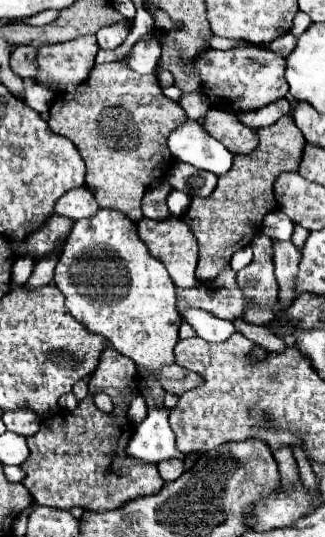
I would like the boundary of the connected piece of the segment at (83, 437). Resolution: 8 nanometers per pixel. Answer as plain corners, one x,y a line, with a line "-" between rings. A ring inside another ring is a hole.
108,347
102,353
100,365
90,375
88,397
82,399
74,411
42,419
40,431
26,439
30,457
22,465
22,471
26,473
22,485
30,491
36,505
66,511
70,507
108,511
122,507
126,501
138,495
152,495
162,489
164,481
156,465
136,465
136,461
126,453
126,445
133,433
132,423
128,421
126,413
132,399
138,397
140,391
138,385
124,385
124,381
134,383
136,377
136,365
122,353
-
96,393
106,393
114,401
112,413
102,413
94,405

